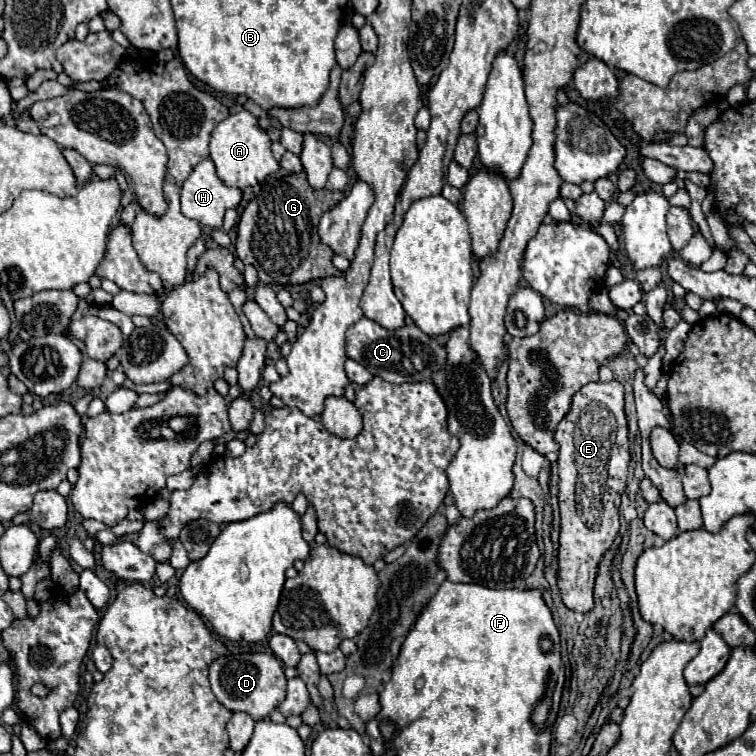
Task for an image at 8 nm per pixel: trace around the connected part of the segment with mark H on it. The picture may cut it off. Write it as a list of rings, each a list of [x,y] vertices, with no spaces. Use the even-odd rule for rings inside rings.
[[[207,158],[203,162],[199,162],[191,176],[181,184],[181,212],[191,218],[197,220],[201,226],[207,228],[221,228],[223,226],[223,214],[229,208],[237,208],[239,202],[243,198],[243,192],[239,188],[227,186],[215,172],[215,164]]]

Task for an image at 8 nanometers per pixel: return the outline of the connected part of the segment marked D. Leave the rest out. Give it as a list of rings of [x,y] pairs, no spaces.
[[[267,652],[227,654],[217,658],[209,666],[209,682],[217,700],[231,712],[247,712],[255,720],[267,718],[283,700],[287,690],[287,678],[281,662]]]

